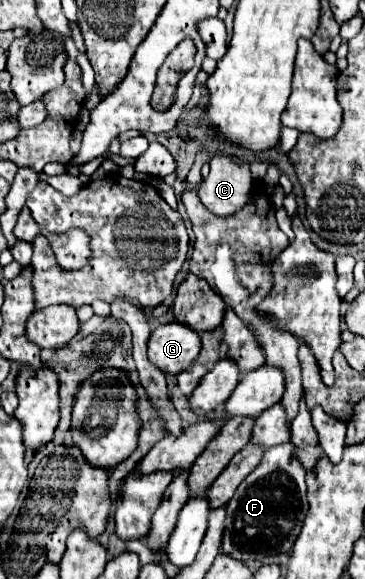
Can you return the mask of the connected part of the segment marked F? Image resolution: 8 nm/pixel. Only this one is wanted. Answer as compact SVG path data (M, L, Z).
M293 443L267 449L257 469L253 469L237 487L233 499L227 503L221 553L247 563L249 559L261 561L267 555L291 551L307 515L305 471L293 457L293 449Z

